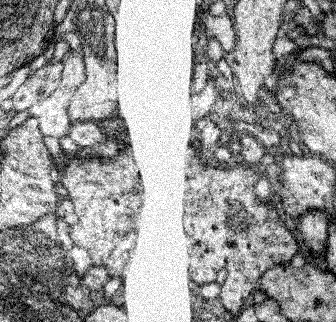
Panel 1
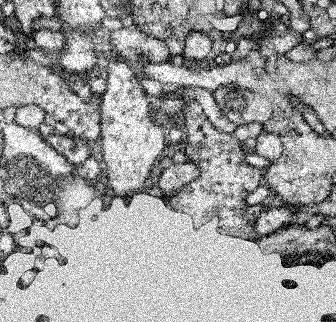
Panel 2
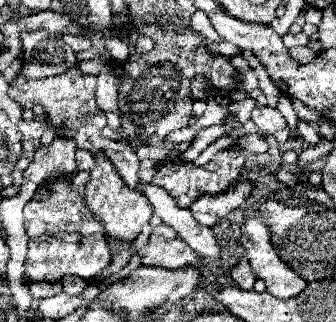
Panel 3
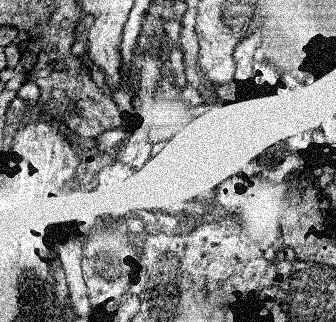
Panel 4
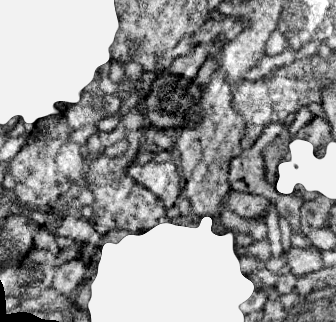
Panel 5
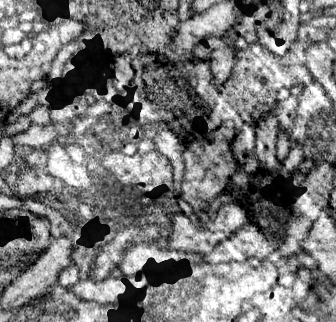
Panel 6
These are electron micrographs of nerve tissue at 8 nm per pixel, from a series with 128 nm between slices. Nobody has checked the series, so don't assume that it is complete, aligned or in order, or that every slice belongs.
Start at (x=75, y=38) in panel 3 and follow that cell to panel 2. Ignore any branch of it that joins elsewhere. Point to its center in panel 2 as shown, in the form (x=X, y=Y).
(x=52, y=41)

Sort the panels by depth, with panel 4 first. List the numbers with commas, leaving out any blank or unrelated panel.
4, 1, 2, 5, 6, 3

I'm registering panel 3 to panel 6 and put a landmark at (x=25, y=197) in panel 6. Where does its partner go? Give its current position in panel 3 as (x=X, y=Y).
(x=304, y=201)

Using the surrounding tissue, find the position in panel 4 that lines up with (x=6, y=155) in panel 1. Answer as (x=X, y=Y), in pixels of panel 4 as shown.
(x=315, y=192)

